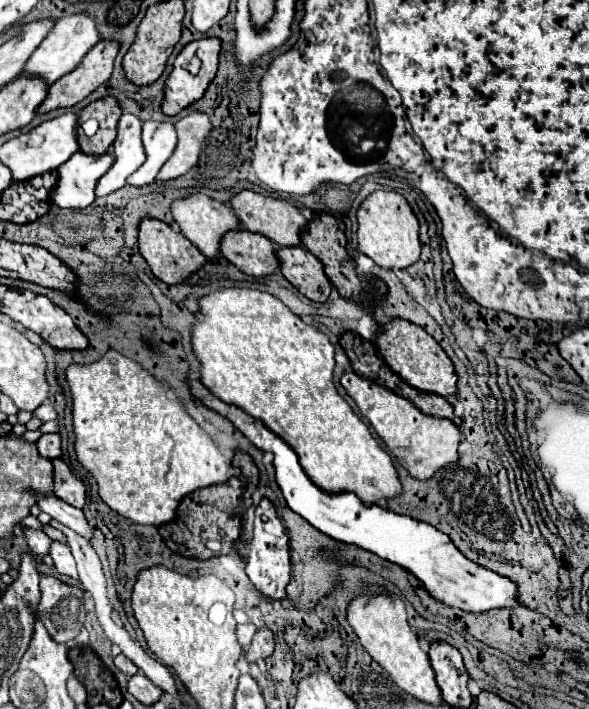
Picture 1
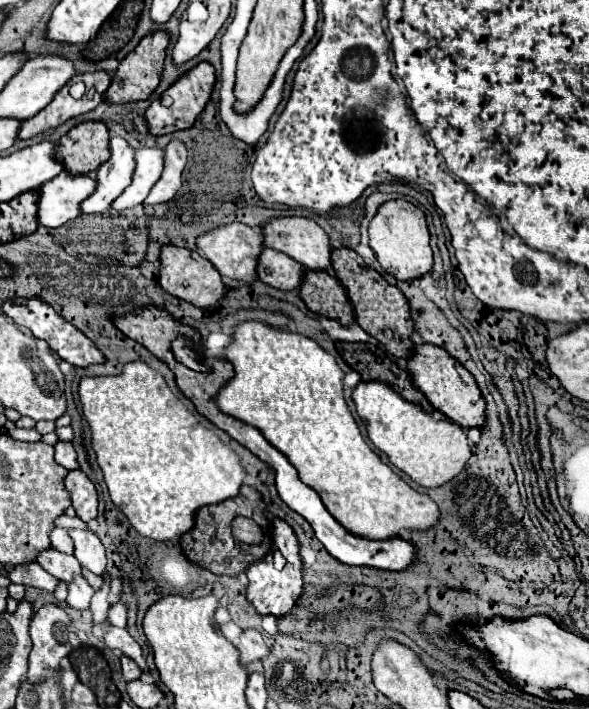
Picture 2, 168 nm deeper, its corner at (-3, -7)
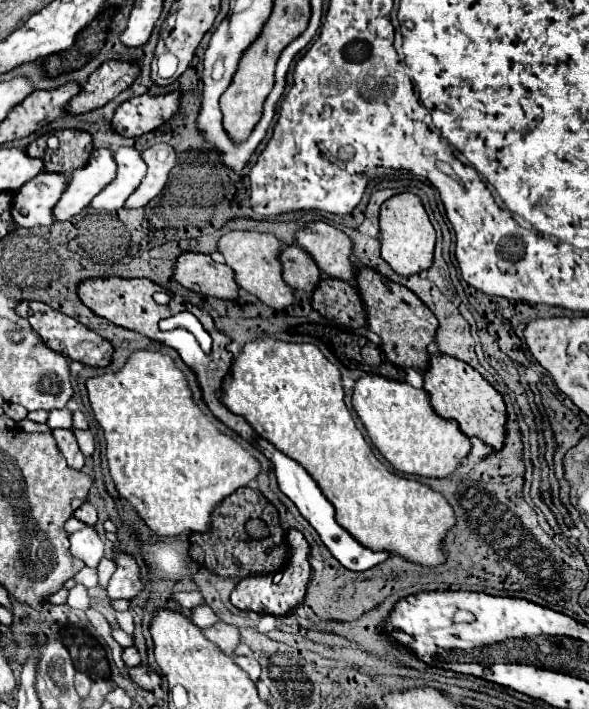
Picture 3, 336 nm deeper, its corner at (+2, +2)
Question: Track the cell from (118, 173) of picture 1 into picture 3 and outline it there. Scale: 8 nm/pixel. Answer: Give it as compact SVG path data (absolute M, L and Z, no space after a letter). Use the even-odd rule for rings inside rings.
M97 149L89 157L87 165L83 169L73 171L67 177L67 187L53 207L53 219L63 223L81 213L89 201L113 181L113 175L117 173L117 165L113 165L113 153L109 149Z

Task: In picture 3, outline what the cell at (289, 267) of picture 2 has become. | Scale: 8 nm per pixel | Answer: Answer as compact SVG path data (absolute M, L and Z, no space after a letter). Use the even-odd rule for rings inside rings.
M285 247L281 253L281 263L283 263L283 277L293 289L313 293L319 287L321 269L305 249Z

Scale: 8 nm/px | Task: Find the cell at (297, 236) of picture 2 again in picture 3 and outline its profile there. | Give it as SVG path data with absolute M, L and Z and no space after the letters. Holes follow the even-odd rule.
M309 223L297 233L297 245L307 249L325 277L355 283L357 265L353 263L353 241L327 223Z

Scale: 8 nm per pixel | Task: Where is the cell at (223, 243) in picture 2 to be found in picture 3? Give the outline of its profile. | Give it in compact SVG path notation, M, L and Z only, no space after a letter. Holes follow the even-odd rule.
M231 231L221 237L219 253L225 257L225 263L235 271L237 283L241 289L255 295L261 303L273 309L285 309L295 303L293 289L283 281L283 267L279 255L283 251L283 243L269 233L255 233L255 231Z

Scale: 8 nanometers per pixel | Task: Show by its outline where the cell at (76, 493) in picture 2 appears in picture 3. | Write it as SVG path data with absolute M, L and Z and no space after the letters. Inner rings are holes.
M91 503L81 505L73 515L75 515L79 521L87 523L87 525L95 525L95 523L97 523L97 509L95 509Z

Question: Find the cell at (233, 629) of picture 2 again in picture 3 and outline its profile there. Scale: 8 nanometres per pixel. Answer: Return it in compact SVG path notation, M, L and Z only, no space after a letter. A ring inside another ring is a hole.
M205 603L199 605L195 611L197 611L197 613L193 613L191 619L197 623L199 629L205 629L205 627L209 627L209 625L213 625L213 623L217 621L217 615L215 615L213 609L211 609L209 605L205 605Z

